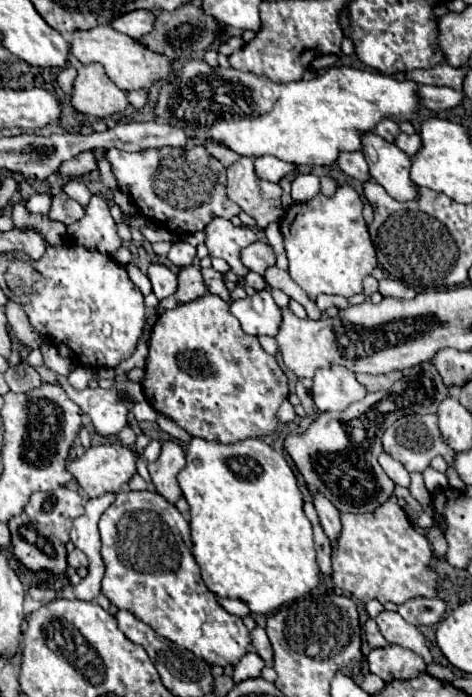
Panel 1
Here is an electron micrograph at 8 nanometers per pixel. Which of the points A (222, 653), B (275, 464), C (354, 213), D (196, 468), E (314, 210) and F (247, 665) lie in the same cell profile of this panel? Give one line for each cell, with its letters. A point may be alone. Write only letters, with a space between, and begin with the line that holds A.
A
B D
C E
F

